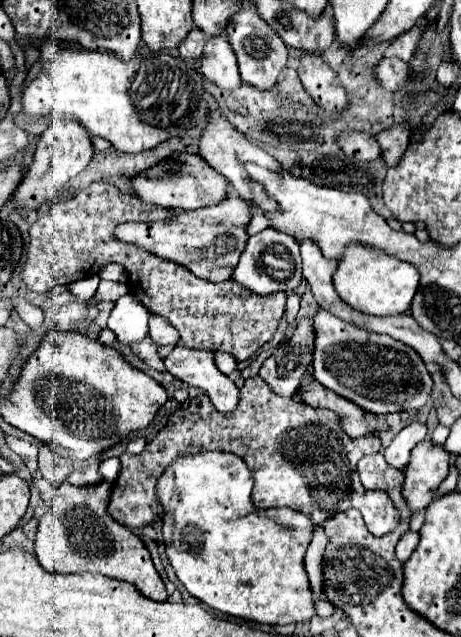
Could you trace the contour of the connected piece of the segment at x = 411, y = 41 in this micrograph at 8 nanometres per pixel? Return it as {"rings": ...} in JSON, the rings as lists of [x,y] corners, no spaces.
{"rings":[[[414,26],[410,28],[408,32],[404,32],[402,36],[398,36],[384,52],[384,56],[396,56],[404,62],[410,62],[412,56],[416,54],[416,48],[420,46],[420,40],[422,40],[422,34],[424,30],[420,26]]]}

